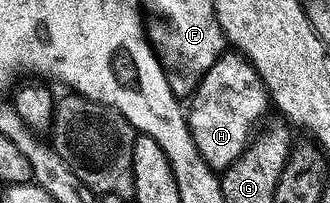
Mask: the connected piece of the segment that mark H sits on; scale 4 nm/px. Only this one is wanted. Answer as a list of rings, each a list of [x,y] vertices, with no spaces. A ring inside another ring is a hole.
[[[231,51],[198,80],[192,99],[187,114],[196,148],[213,171],[223,173],[248,151],[253,128],[271,109],[269,91],[249,60]]]

